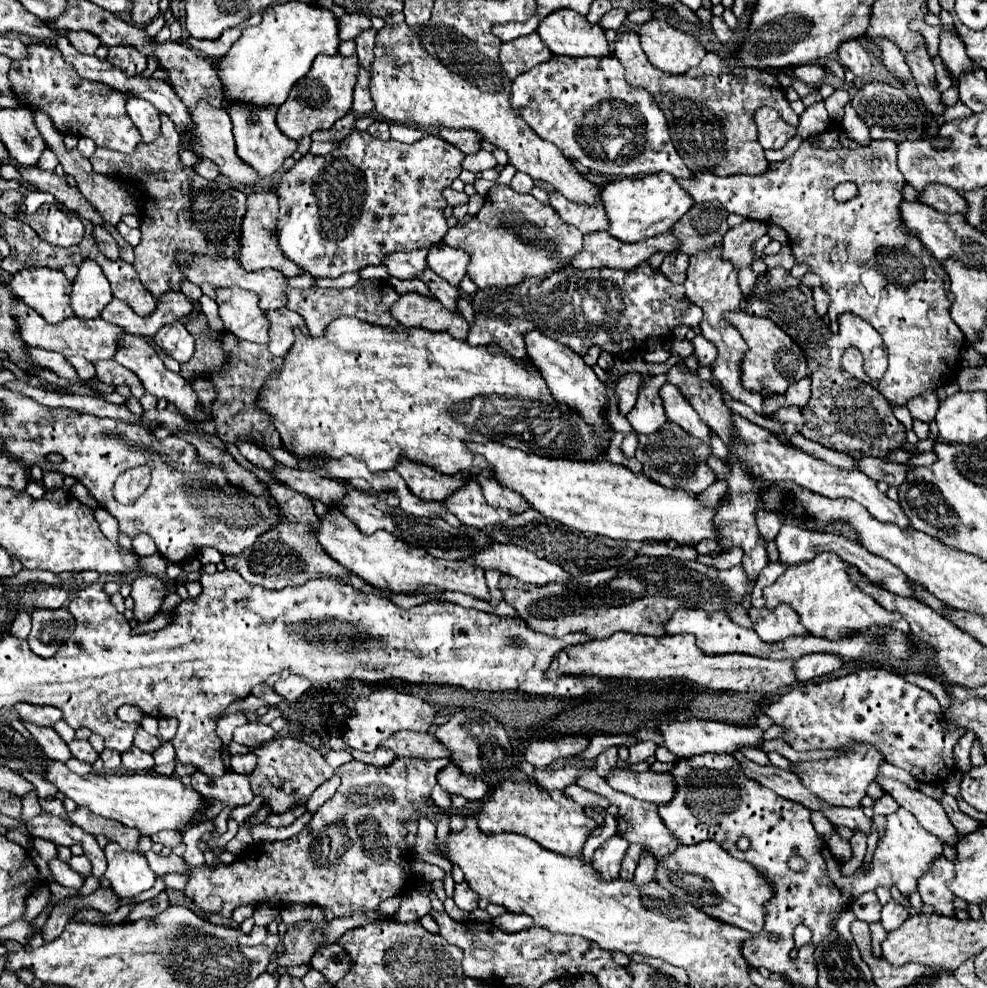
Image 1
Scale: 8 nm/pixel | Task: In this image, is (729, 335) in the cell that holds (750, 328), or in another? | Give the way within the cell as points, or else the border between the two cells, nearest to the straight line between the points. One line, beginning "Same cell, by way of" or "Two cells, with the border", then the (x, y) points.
Two cells, with the border (742, 309), (738, 312), (726, 313), (726, 319), (739, 329), (742, 339), (745, 340), (746, 347), (748, 347), (742, 363), (742, 387), (745, 388)

